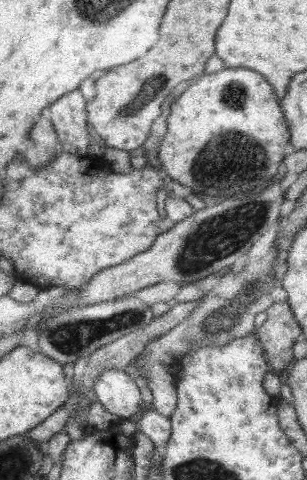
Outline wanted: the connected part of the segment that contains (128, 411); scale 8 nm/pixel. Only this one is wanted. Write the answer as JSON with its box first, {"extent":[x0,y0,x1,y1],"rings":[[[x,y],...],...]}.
{"extent":[92,369,144,420],"rings":[[[105,369],[94,380],[92,390],[107,411],[120,420],[133,418],[144,404],[141,392],[124,370]]]}

